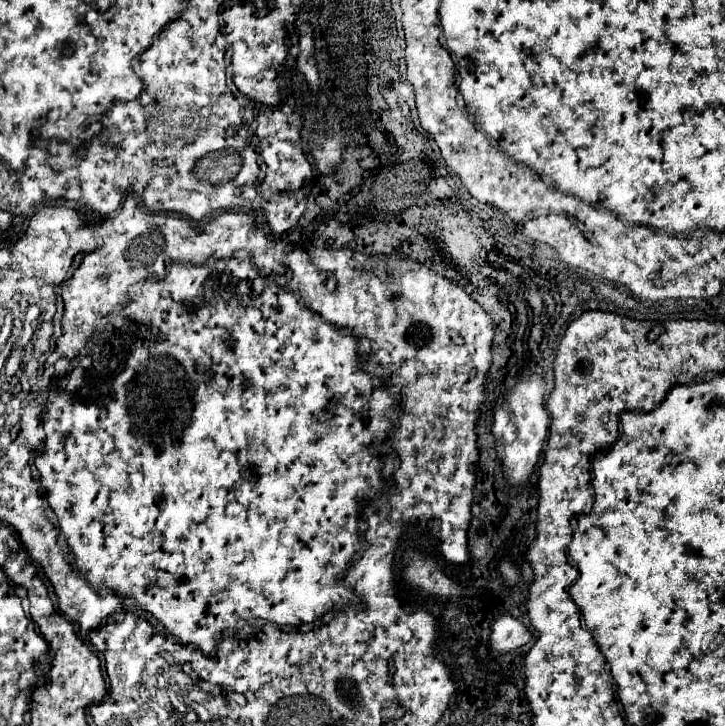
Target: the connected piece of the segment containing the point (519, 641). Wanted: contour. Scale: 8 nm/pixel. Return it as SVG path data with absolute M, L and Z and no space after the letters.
M504 613L500 617L494 619L492 623L492 633L490 633L490 645L494 651L498 653L510 653L518 647L522 647L524 643L530 641L530 631L524 627L522 621L518 621L516 617Z

